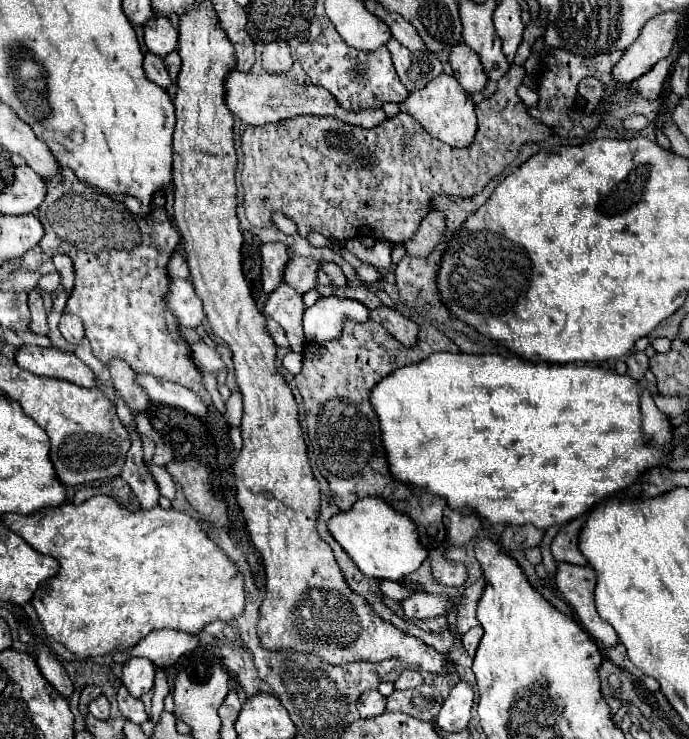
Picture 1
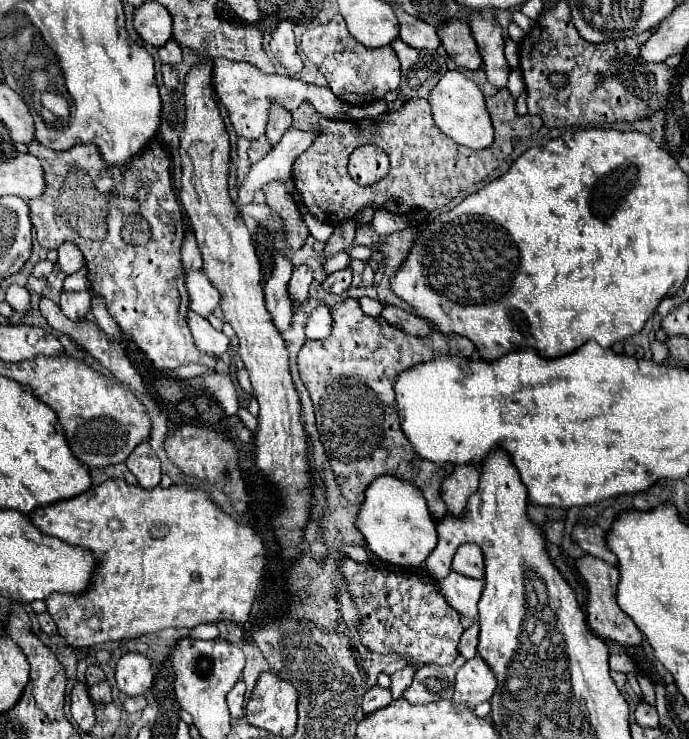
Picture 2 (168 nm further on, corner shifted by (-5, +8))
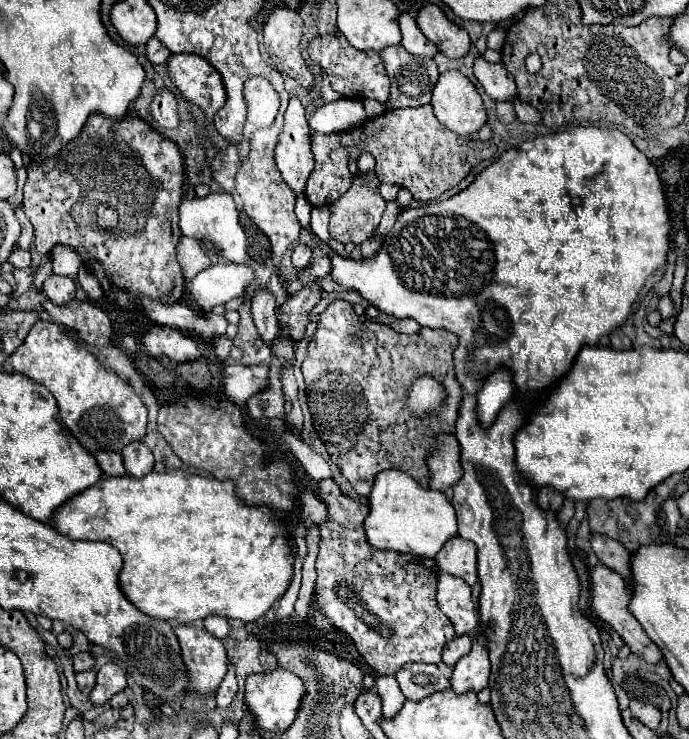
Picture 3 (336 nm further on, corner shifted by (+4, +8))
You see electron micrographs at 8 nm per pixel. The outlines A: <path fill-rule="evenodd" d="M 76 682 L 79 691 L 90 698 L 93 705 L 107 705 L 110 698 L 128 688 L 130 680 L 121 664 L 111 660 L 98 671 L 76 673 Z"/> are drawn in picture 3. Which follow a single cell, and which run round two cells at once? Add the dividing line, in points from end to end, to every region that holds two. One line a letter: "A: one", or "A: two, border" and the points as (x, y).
A: two, border (97, 671), (94, 686), (88, 697)

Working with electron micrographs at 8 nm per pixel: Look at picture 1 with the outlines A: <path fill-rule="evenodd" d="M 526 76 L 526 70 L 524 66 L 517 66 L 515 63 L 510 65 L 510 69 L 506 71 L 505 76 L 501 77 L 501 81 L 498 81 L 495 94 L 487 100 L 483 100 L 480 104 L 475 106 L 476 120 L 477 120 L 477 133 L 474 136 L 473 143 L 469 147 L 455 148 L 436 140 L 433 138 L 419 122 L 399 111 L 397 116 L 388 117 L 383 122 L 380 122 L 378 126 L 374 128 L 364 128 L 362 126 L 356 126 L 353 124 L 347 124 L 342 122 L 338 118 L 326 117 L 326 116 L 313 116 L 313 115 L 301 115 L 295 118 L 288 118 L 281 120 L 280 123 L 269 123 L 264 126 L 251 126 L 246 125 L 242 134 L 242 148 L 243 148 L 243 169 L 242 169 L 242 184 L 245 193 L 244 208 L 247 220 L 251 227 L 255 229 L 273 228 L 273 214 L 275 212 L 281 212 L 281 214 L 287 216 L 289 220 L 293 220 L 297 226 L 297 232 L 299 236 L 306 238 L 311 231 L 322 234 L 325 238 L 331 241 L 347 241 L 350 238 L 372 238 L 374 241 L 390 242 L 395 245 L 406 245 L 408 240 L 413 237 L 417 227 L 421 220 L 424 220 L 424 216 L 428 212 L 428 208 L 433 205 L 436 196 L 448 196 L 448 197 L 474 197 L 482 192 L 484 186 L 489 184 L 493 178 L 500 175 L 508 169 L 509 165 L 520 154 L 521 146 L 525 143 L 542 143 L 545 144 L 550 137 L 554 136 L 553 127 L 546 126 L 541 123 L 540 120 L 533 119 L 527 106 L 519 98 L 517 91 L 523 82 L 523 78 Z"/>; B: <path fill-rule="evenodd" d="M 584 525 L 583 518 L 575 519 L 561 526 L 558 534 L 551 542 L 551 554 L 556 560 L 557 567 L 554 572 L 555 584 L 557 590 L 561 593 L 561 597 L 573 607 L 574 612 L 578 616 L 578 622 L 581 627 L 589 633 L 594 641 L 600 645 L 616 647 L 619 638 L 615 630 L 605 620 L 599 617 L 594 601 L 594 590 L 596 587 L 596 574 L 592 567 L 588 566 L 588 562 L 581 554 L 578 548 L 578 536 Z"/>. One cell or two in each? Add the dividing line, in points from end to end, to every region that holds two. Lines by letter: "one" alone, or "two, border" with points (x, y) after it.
A: one
B: two, border (556, 561), (572, 563), (587, 565)

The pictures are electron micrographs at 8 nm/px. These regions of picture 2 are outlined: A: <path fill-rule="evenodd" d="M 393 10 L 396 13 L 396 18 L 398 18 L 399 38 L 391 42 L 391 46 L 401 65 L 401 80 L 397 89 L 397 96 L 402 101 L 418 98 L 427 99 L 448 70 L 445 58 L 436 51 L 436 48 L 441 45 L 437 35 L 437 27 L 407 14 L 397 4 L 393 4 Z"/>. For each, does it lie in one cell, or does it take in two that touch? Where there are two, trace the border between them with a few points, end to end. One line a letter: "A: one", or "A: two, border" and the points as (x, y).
A: two, border (399, 36), (411, 47), (435, 50)

